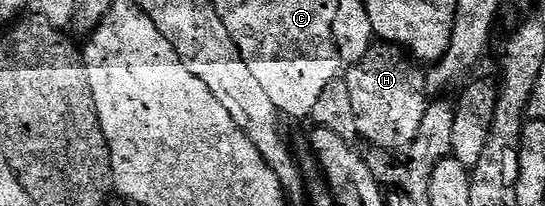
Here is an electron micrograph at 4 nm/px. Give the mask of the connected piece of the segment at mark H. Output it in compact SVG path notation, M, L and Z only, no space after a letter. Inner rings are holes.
M380 41L371 47L360 63L351 64L343 78L346 85L350 85L354 121L358 121L358 133L363 142L372 143L368 145L381 151L393 153L403 152L405 147L412 144L414 137L418 137L422 117L426 117L426 109L430 102L430 96L428 96L430 83L426 78L425 68L418 65L417 60L409 57L401 48Z

